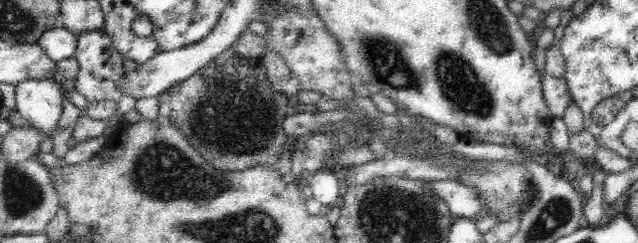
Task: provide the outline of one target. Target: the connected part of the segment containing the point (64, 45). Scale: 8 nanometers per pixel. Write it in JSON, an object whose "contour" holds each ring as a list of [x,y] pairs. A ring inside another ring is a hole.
{"contour":[[[58,25],[46,30],[38,40],[38,45],[54,63],[74,56],[77,48],[77,35]]]}

